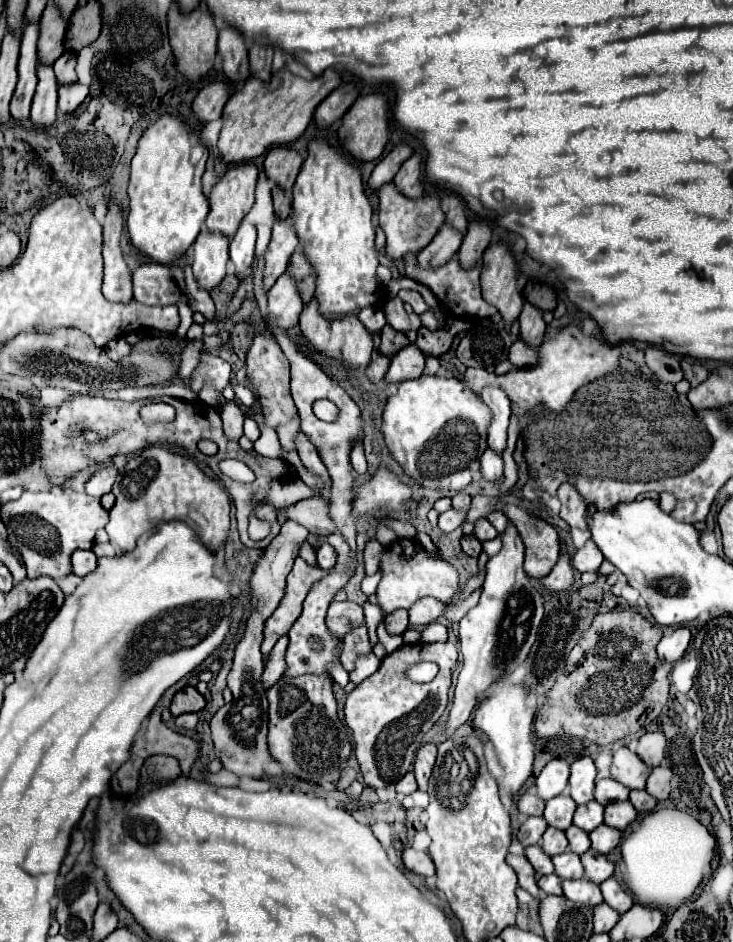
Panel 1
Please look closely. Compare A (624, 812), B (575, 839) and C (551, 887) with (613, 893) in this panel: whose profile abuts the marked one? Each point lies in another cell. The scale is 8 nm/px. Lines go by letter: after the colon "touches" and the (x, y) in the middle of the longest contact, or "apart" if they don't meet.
A: apart
B: apart
C: apart

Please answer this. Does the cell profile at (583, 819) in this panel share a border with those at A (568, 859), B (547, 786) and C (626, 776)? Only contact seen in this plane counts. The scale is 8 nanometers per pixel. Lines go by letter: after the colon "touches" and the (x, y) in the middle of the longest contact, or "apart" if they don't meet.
A: apart
B: apart
C: apart

